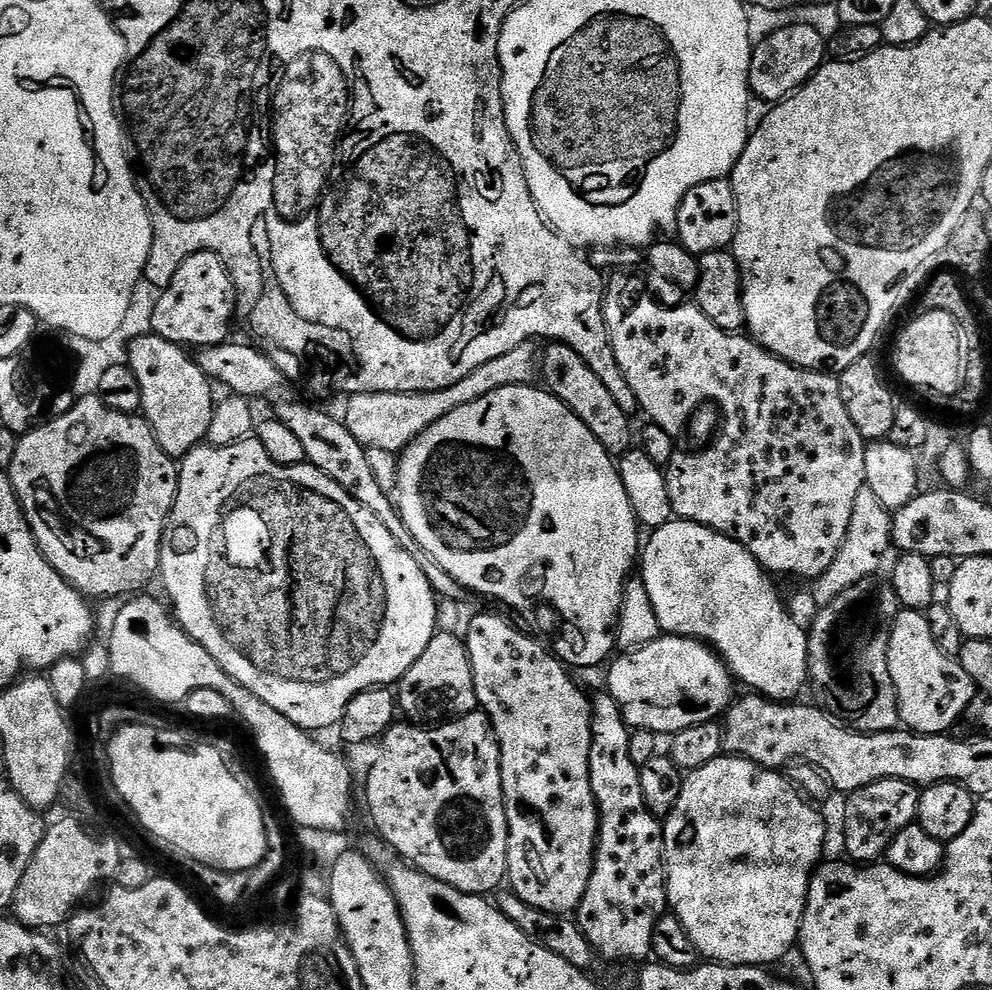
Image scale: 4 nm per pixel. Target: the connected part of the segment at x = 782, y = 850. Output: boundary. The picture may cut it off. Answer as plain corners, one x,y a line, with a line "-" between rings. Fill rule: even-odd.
721,754
714,762
702,766
698,770
687,773
682,786
682,794
678,794
678,802
674,810
663,821
664,826
664,870
668,877
668,906
680,919
686,934
690,934
690,942
700,952
701,957
722,964
746,964
749,966
772,966
788,951
797,947
800,939
800,923
806,910
808,887
812,875
820,867
824,856
824,839
828,832
824,829
824,820
815,803
809,802
791,779
788,780
779,771
762,768
752,760
745,760
735,754

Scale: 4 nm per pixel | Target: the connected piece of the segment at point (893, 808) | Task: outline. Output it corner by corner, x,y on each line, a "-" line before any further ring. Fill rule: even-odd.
879,780
870,782
858,790
847,793
844,804
844,848
848,851
847,859
860,866
875,864
887,853
890,842
906,826
916,820
916,811
920,805
921,789
905,780

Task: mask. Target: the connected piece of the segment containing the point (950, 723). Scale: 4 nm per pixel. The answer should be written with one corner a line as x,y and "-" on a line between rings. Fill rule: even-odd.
900,610
891,623
889,634
890,678
900,707
900,719
905,729
922,736
947,733
963,717
976,693
970,674
959,659
947,656
930,634
930,622
920,610

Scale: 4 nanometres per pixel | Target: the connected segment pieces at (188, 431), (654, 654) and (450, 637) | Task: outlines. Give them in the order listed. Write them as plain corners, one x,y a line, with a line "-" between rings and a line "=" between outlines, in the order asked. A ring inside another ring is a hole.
155,334
147,335
129,342
126,363
134,378
138,378
138,386
142,390
142,415
152,427
158,446
162,446
170,457
183,458
208,439
214,384
181,345
=
661,634
648,644
620,655
607,665
609,668
606,691
614,698
614,702
618,702
620,717
625,720
629,729
641,728
657,734
681,732
690,726
698,726
723,717
734,703
734,695
732,696
734,677
729,672
728,665
702,640
=
437,631
430,646
422,650
422,658
418,658
418,662
414,662
414,666
410,666
410,670
406,670
406,674
398,681
398,708
403,715
405,712
409,716
409,721
432,726
477,711
468,646
458,637
456,632

